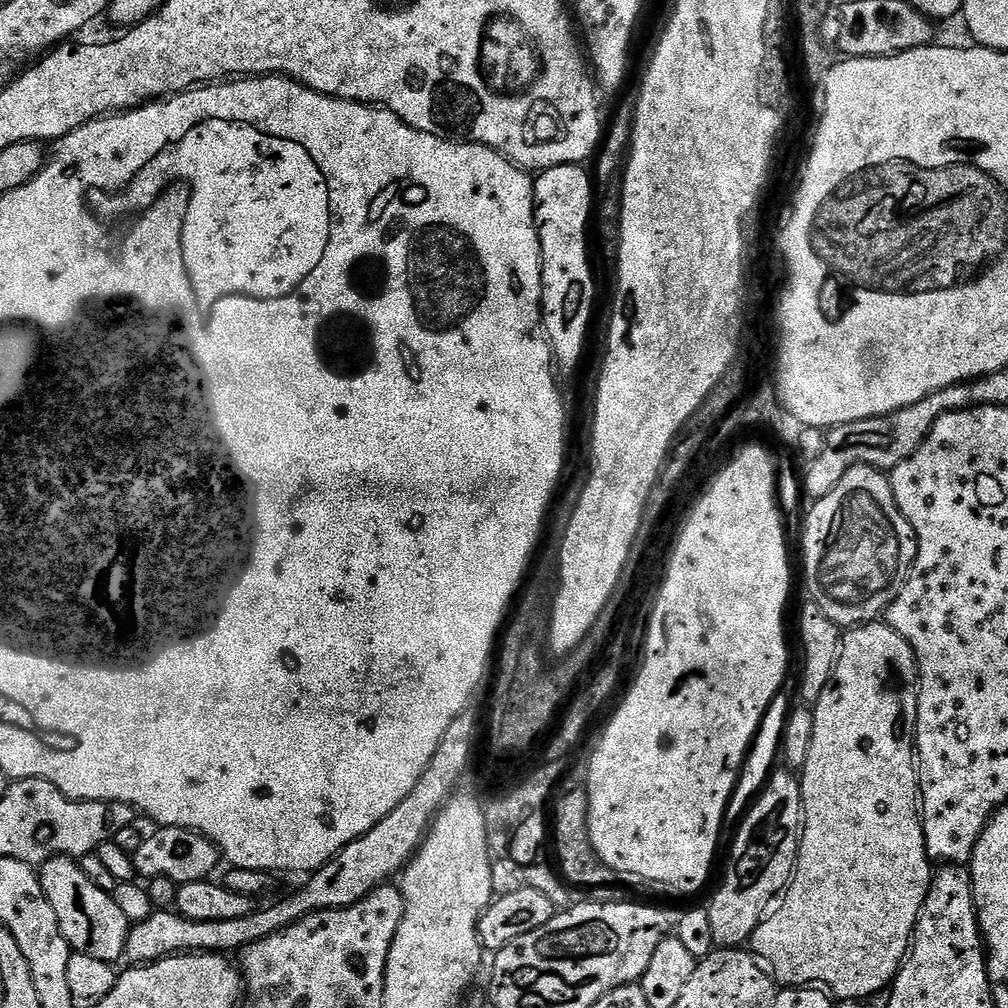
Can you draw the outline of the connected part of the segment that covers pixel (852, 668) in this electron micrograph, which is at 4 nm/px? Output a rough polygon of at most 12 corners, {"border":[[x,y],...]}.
{"border":[[843,633],[798,776],[796,870],[751,951],[864,1002],[934,871],[920,672]]}

